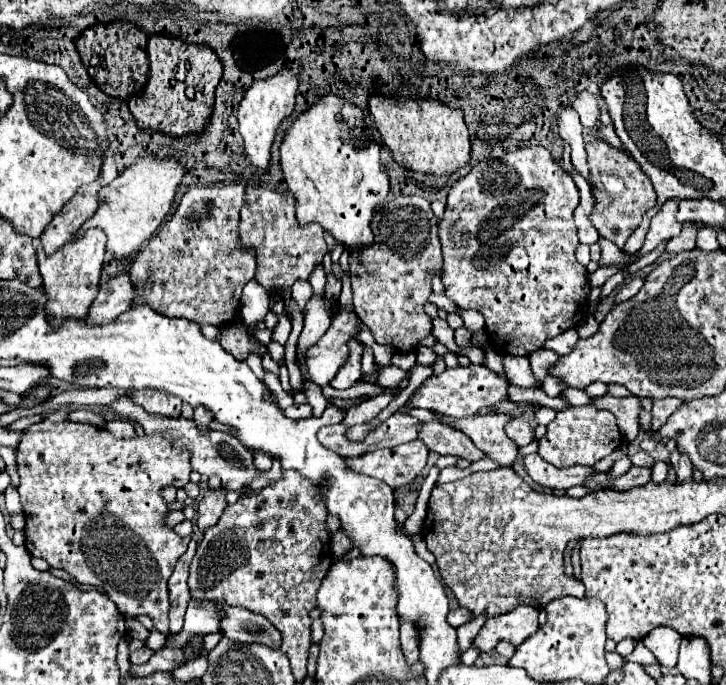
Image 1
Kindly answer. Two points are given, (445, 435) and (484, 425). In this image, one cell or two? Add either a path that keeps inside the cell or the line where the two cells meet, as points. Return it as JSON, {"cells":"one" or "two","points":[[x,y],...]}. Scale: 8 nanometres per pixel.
{"cells":"two","points":[[446,424],[460,430],[463,434],[467,434],[472,443],[486,457]]}

